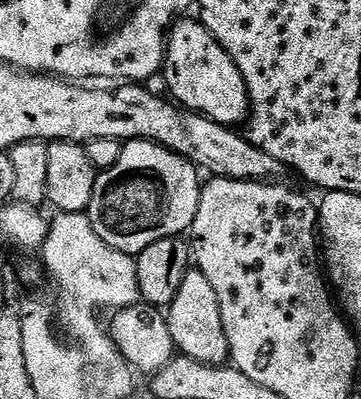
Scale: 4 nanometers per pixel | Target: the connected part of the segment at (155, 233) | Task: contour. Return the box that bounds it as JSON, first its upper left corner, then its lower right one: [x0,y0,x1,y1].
[86,141,202,255]

